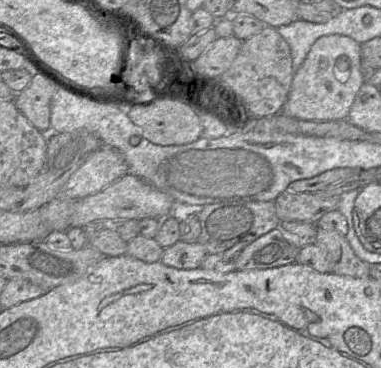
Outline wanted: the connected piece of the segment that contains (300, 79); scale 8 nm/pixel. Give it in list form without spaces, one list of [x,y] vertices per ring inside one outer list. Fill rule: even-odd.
[[[344,35],[322,36],[314,42],[301,67],[295,72],[281,112],[299,120],[346,119],[356,94],[365,82],[361,44]]]

